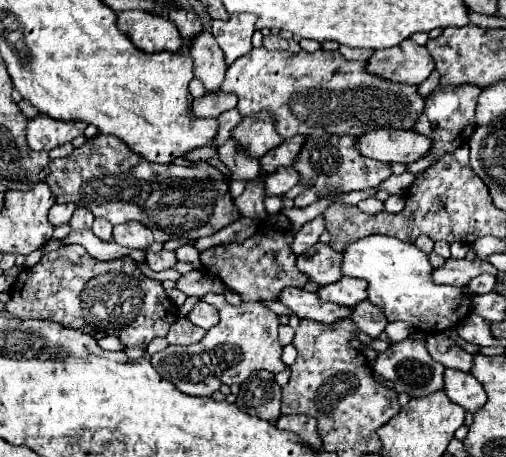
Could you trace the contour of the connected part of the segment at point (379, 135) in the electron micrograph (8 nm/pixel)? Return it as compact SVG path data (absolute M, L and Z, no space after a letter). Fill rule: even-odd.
M382 128L366 132L358 138L358 150L366 158L380 162L402 162L410 164L424 158L432 148L432 140L414 130L392 130Z

